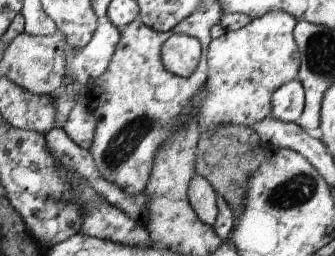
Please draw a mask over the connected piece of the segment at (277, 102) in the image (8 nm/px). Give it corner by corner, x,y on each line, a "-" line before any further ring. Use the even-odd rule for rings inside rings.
300,80
287,81
272,92
271,117
286,124
296,123
305,106
305,92

